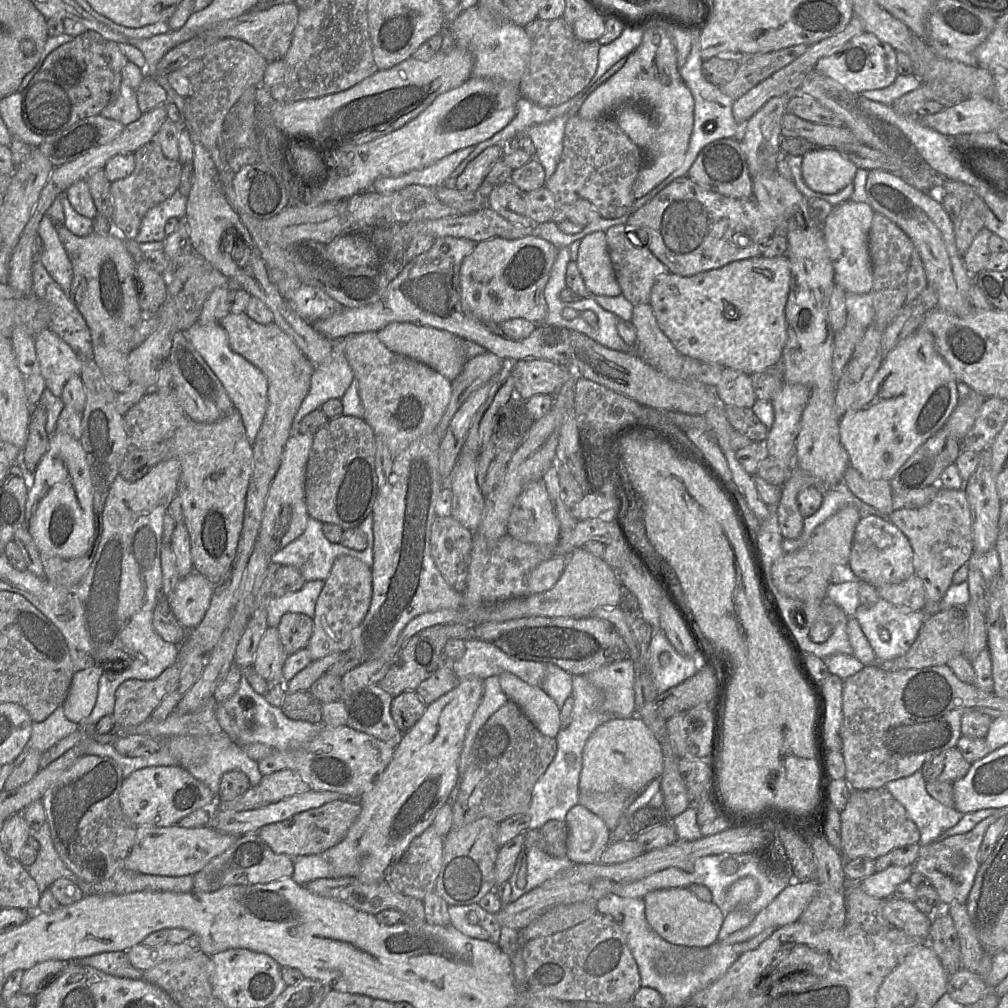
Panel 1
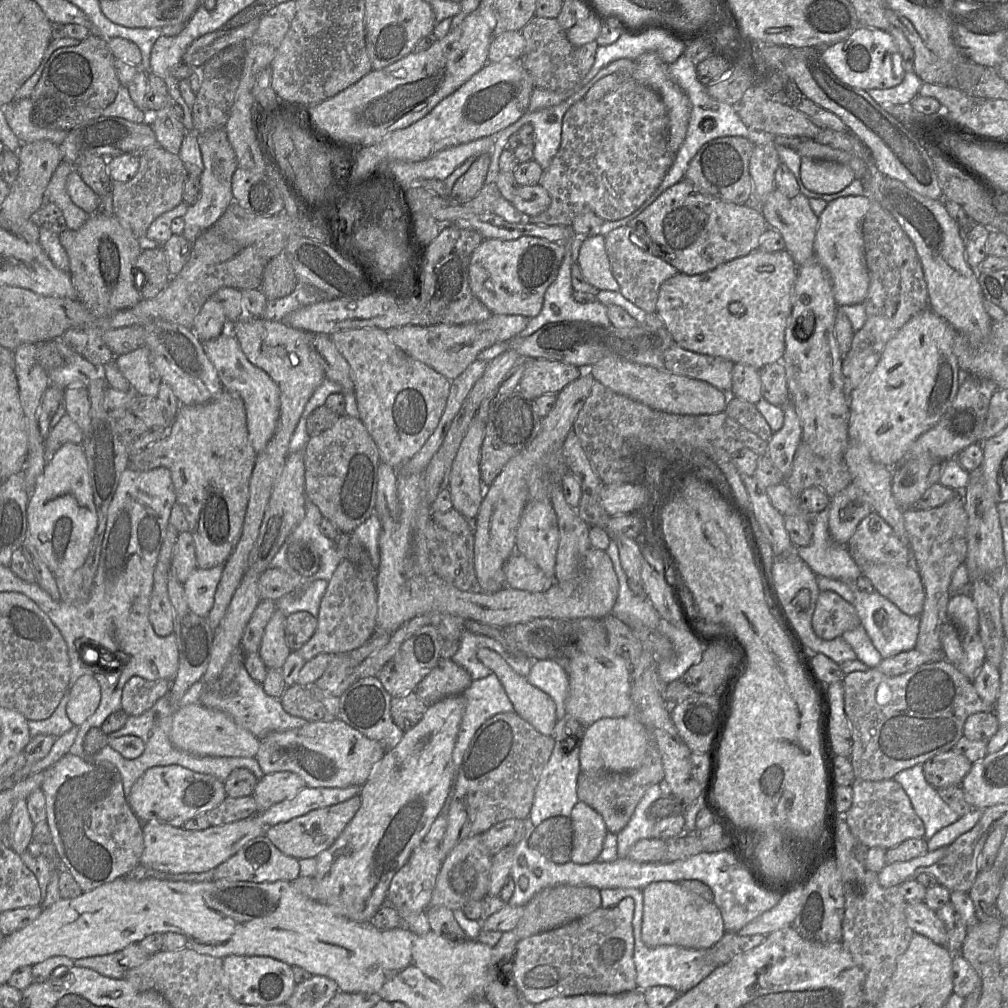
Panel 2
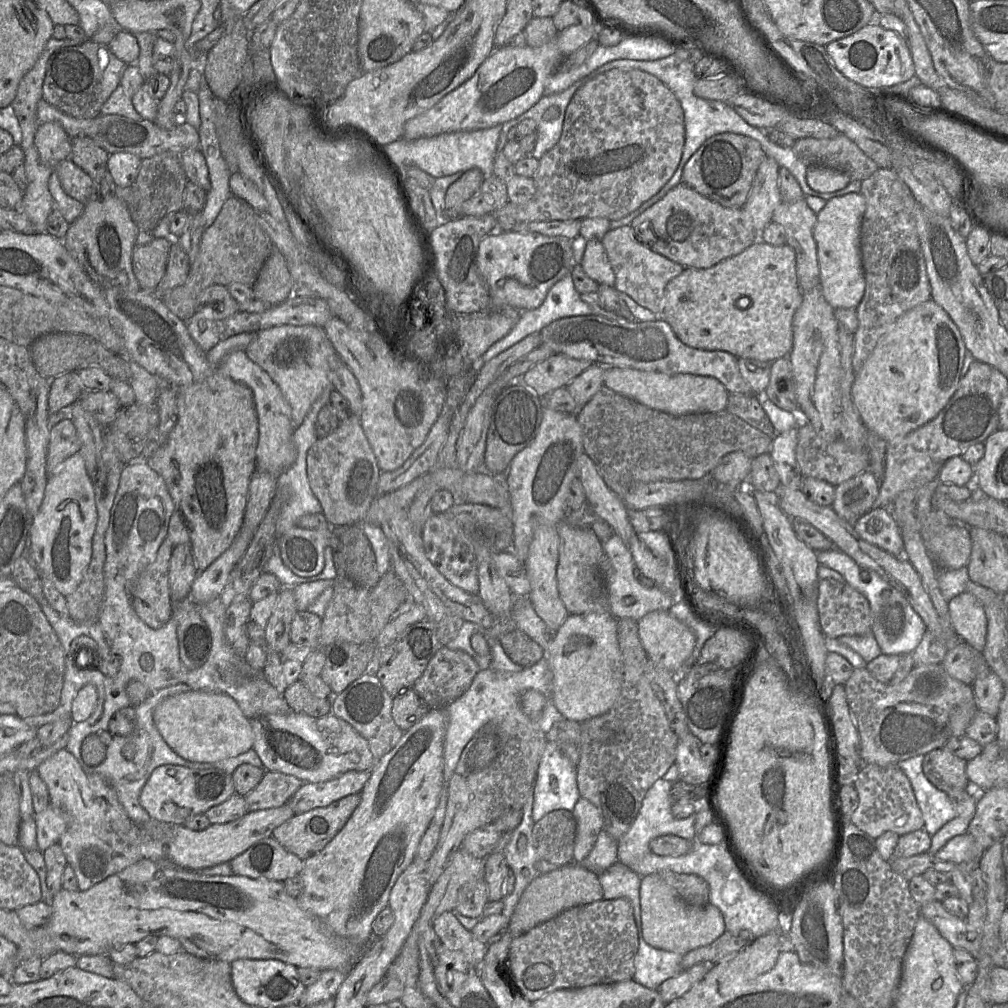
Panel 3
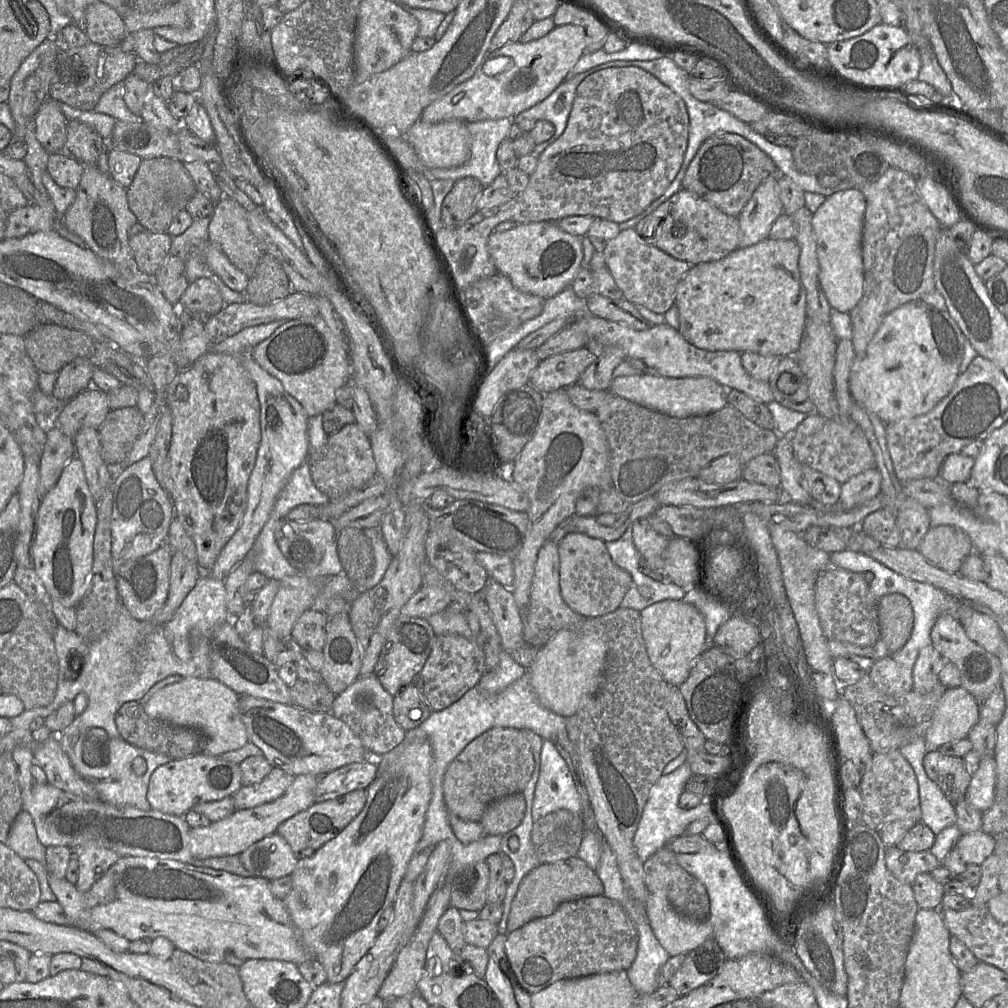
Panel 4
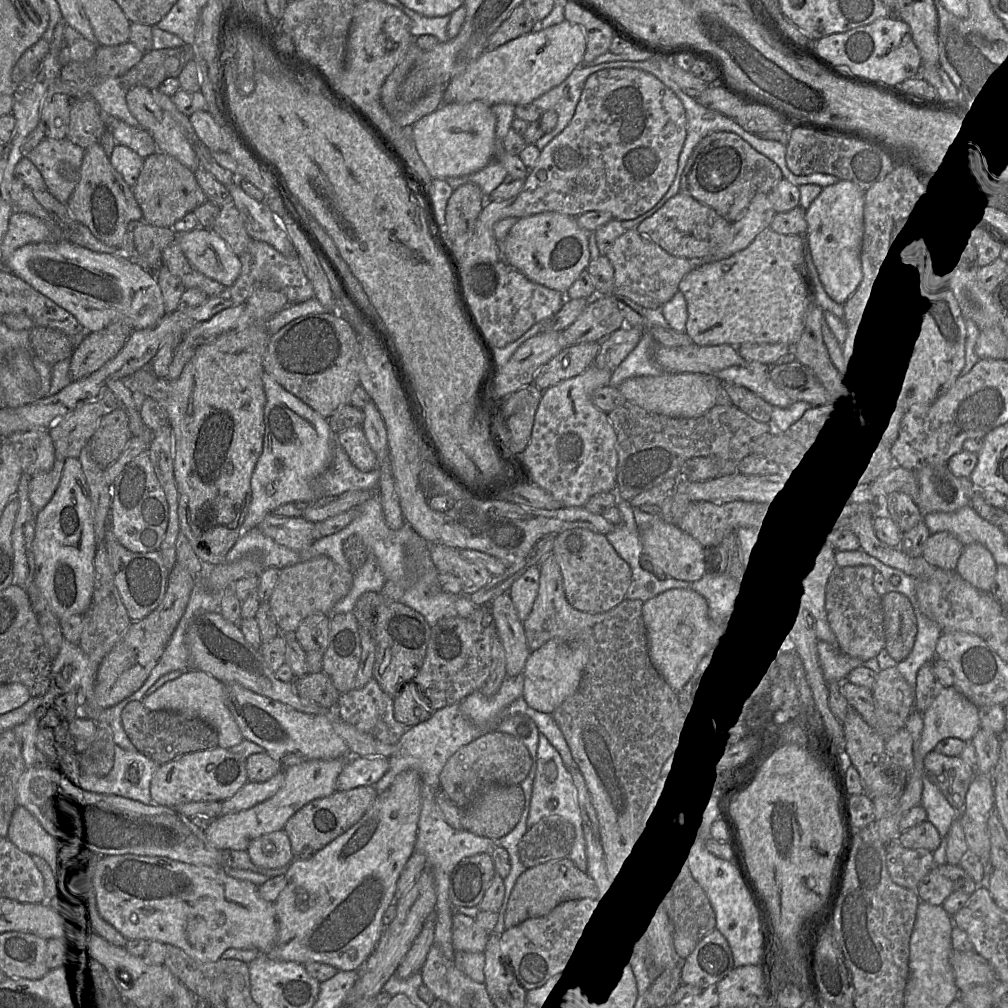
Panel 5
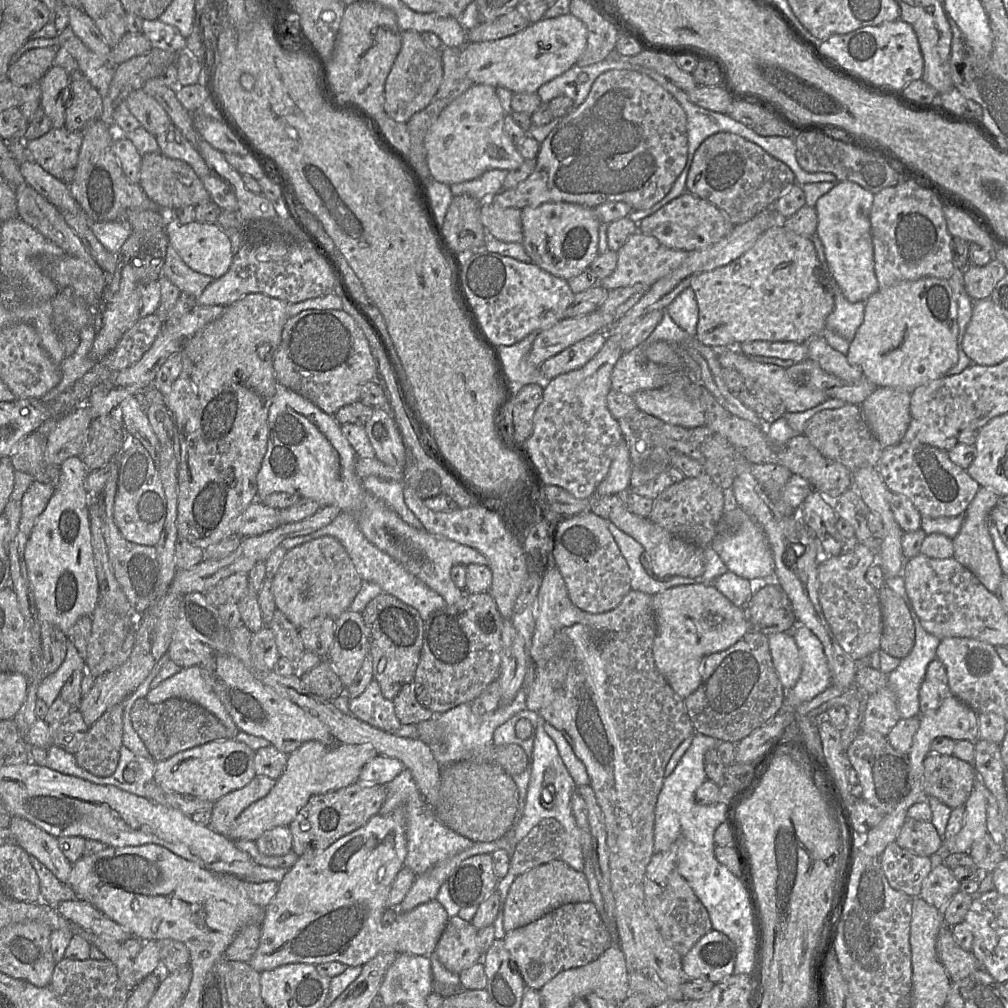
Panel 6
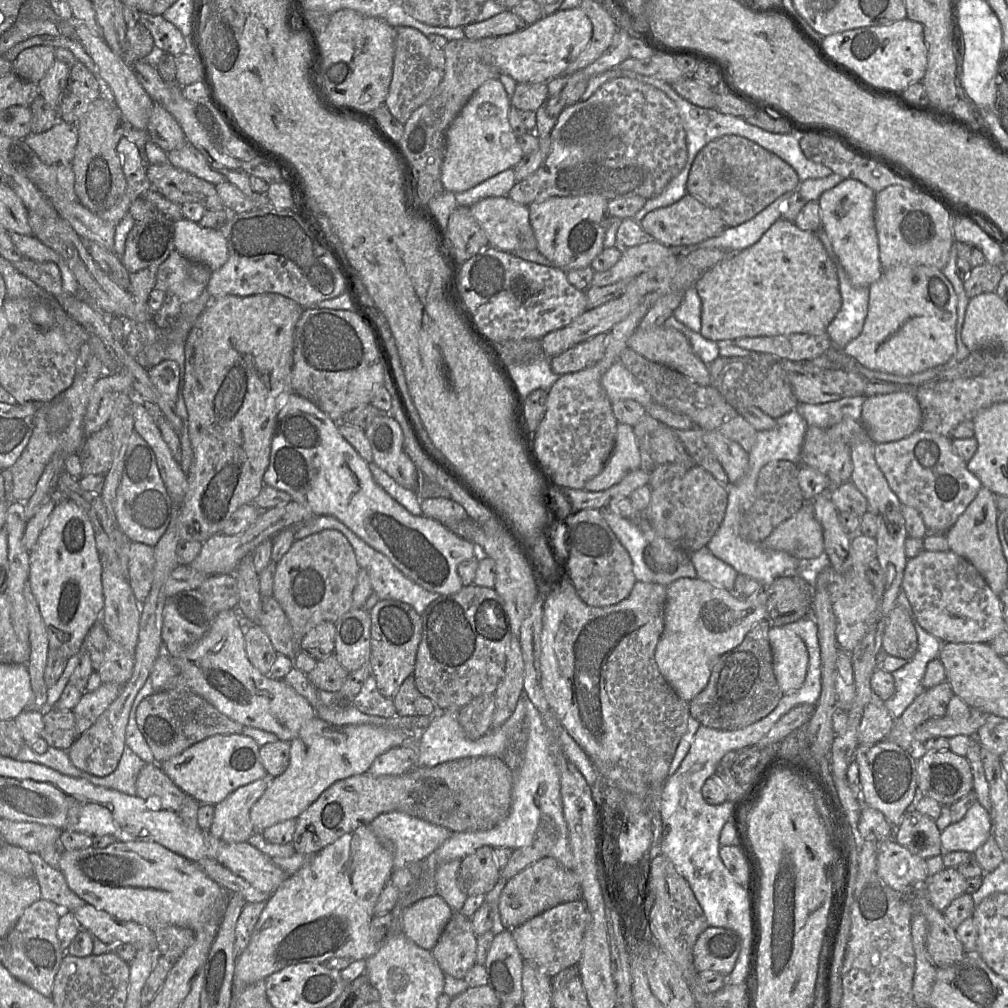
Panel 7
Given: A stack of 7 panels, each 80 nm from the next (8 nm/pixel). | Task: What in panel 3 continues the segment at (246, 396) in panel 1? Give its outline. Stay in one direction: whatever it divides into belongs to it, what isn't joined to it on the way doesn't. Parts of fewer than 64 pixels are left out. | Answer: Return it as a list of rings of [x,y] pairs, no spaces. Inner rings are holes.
[[[236,350],[230,352],[214,368],[220,370],[233,381],[242,383],[252,390],[259,430],[256,446],[256,470],[278,476],[291,466],[297,457],[297,451],[292,439],[295,429],[291,423],[291,407],[289,403],[268,373],[251,361],[245,351]]]

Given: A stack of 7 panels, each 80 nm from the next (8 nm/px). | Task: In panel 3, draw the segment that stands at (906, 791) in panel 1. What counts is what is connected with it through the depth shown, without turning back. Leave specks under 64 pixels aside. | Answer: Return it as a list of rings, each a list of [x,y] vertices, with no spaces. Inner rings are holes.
[[[924,755],[901,761],[898,766],[909,779],[924,821],[924,830],[933,836],[946,823],[955,819],[947,793],[936,788],[924,775]]]

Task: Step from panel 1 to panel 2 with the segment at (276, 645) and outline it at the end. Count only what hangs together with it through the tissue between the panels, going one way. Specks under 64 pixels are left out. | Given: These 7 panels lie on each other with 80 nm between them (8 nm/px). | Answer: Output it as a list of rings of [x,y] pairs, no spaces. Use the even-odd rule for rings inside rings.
[[[278,609],[272,614],[264,634],[258,653],[268,669],[281,669],[290,654],[285,639],[286,616]]]

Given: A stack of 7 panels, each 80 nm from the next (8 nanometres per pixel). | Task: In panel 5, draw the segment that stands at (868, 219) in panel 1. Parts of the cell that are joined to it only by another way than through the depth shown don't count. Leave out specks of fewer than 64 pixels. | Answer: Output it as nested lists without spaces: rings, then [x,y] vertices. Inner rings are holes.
[[[840,180],[825,187],[806,210],[807,249],[828,296],[845,310],[853,309],[867,291],[867,277],[861,255],[864,240],[865,191],[858,185]]]

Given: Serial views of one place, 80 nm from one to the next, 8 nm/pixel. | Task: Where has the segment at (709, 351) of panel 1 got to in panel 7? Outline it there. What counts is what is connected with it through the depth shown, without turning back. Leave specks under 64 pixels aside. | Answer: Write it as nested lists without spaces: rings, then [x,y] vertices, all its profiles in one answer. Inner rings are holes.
[[[784,217],[773,223],[753,245],[729,253],[706,271],[693,287],[702,303],[700,334],[715,342],[794,333],[819,335],[827,332],[842,305],[837,272],[822,242],[814,231],[801,230]]]

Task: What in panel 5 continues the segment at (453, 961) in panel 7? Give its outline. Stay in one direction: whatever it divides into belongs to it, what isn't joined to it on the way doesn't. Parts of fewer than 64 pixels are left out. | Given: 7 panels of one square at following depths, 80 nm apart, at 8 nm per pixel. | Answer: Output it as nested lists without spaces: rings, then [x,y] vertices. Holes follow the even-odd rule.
[[[453,914],[452,945],[455,951],[484,953],[490,935],[473,918]]]

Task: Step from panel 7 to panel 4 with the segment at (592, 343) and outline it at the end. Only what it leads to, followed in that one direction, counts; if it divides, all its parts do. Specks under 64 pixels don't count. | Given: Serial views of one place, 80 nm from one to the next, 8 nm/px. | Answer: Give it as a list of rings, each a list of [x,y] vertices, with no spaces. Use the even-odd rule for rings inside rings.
[[[586,347],[552,355],[541,360],[532,372],[529,385],[543,395],[577,383],[597,356]]]

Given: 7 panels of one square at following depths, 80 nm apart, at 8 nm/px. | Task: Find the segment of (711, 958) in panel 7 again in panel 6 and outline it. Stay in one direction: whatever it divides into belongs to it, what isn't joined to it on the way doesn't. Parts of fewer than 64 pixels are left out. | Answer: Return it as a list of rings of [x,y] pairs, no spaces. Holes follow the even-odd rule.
[[[711,930],[682,958],[682,971],[687,980],[718,983],[733,974],[735,958],[734,943],[722,932]]]

